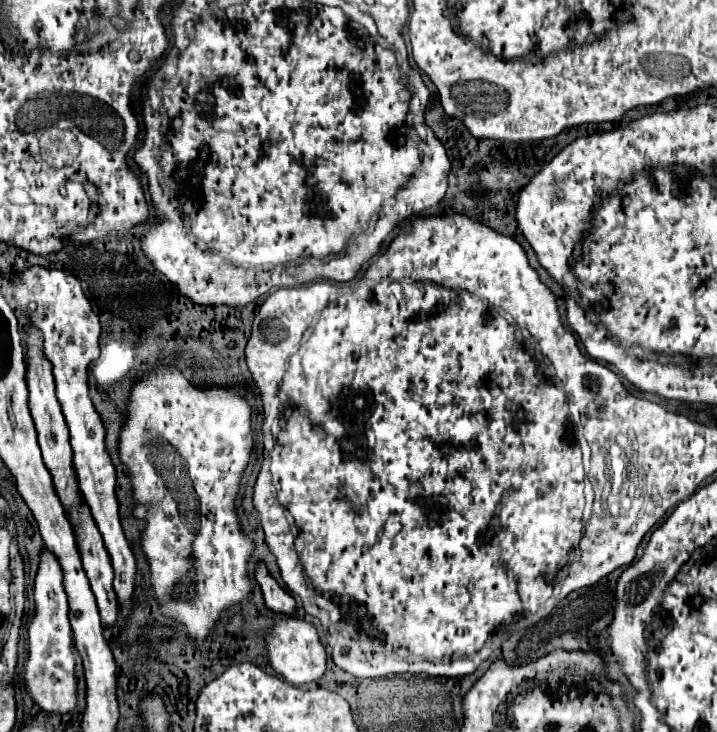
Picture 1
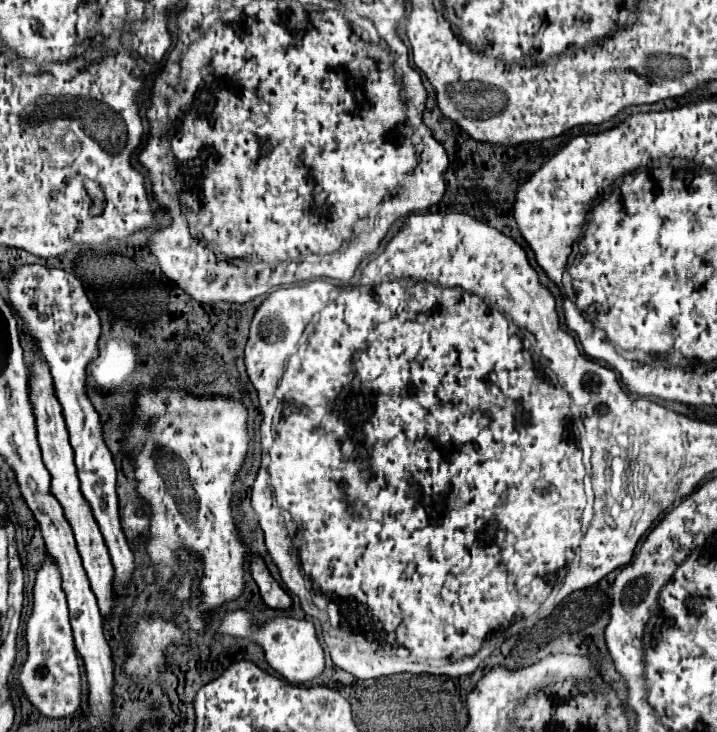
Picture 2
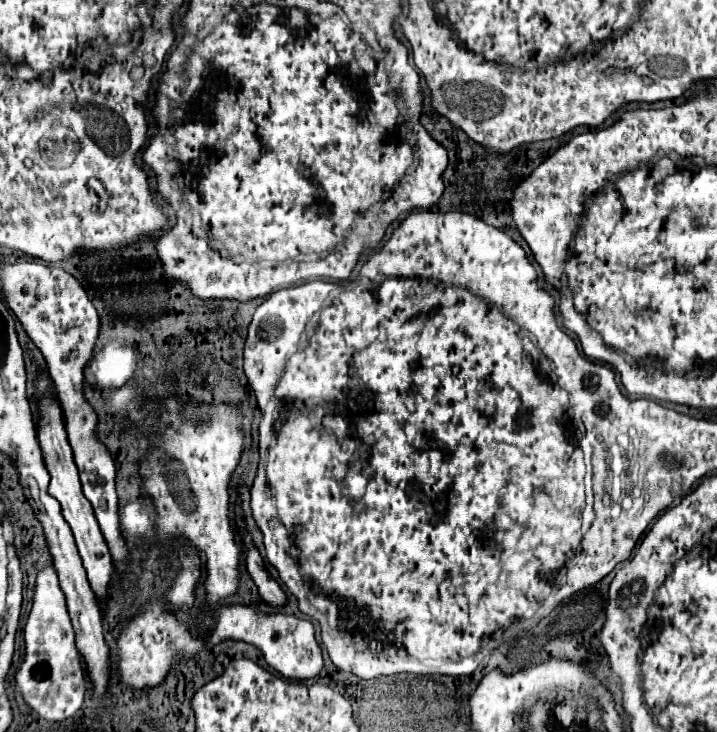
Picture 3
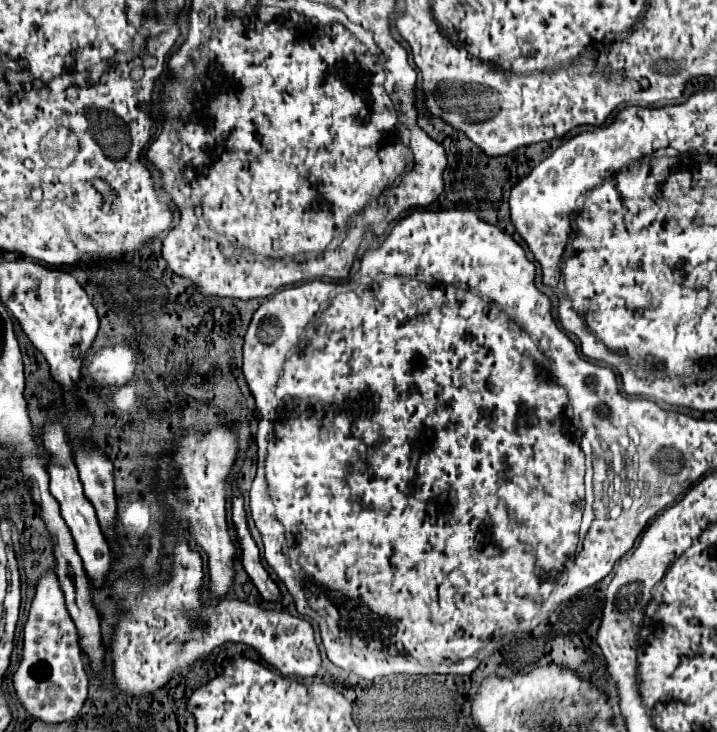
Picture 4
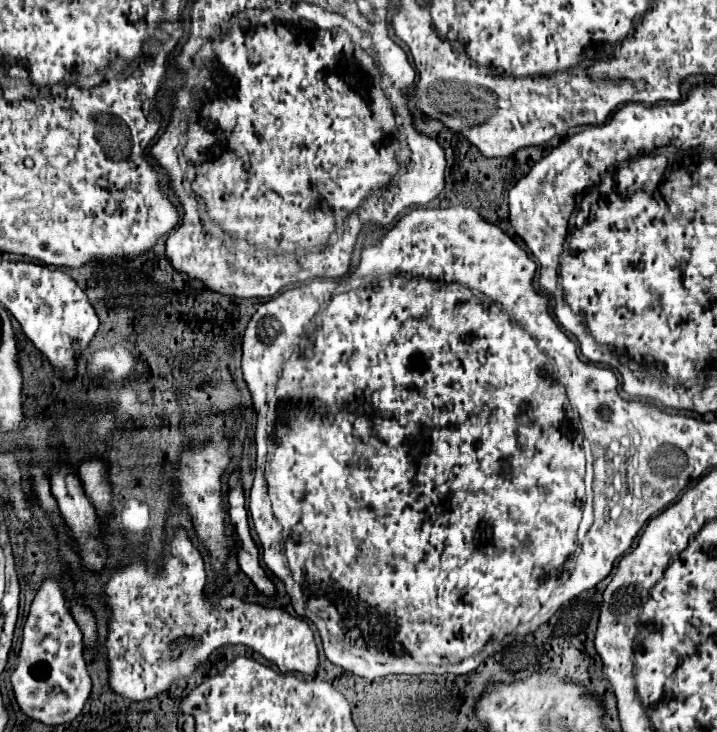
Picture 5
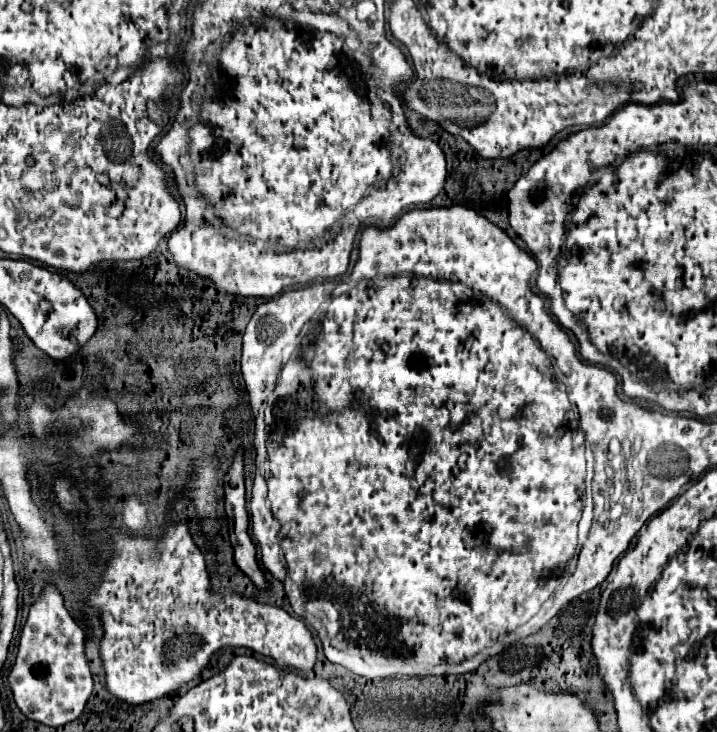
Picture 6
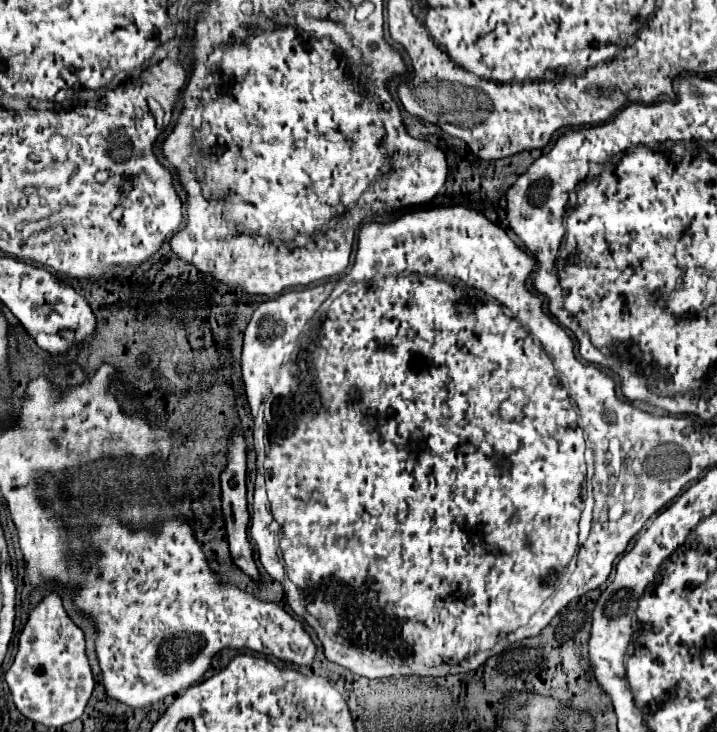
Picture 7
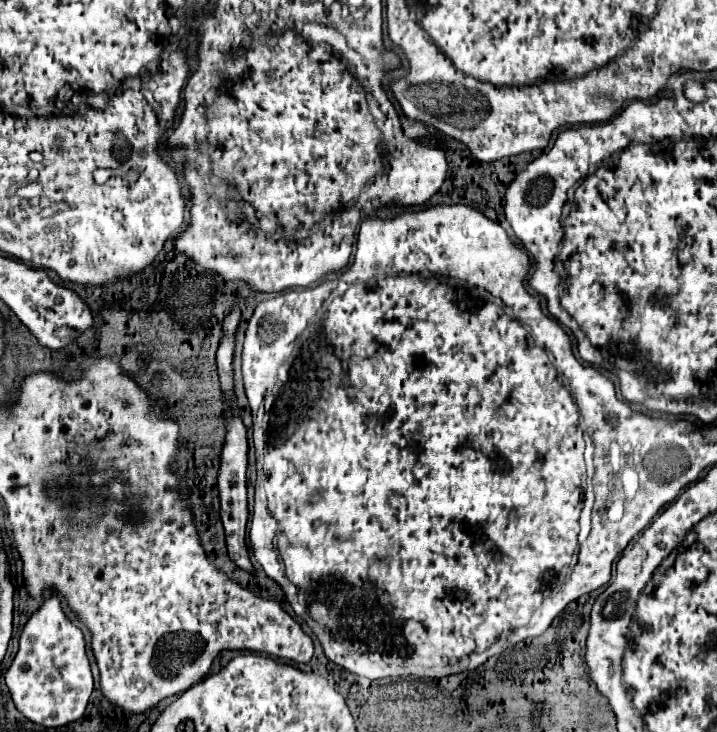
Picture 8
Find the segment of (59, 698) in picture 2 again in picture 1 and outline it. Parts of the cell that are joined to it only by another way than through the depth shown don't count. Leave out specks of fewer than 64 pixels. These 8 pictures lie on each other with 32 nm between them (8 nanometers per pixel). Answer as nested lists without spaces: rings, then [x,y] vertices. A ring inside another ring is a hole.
[[[42,548],[40,568],[34,584],[36,616],[28,626],[30,654],[24,668],[26,688],[32,694],[34,702],[48,714],[72,712],[76,708],[76,662],[72,656],[72,628],[68,620],[68,600],[62,584],[60,562],[48,548]]]

